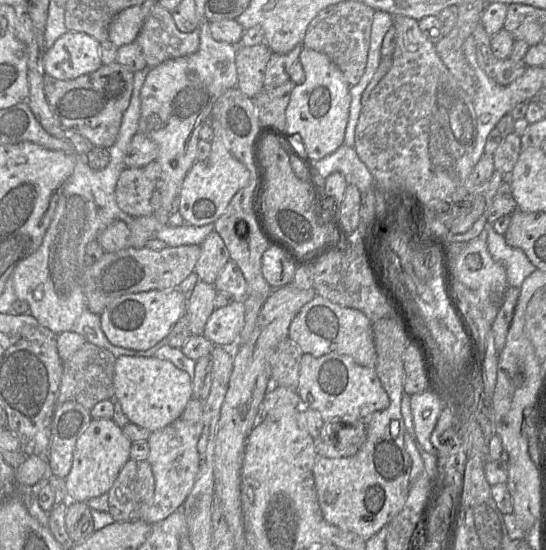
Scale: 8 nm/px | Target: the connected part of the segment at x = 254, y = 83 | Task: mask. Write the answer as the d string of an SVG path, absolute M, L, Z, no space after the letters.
M265 43L237 47L237 87L246 96L253 98L262 91L264 74L271 55L272 52Z

